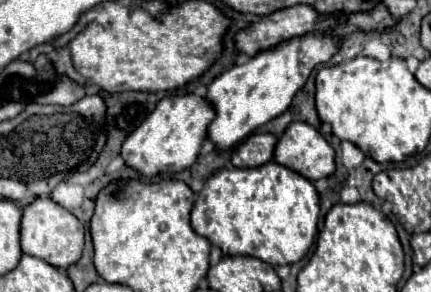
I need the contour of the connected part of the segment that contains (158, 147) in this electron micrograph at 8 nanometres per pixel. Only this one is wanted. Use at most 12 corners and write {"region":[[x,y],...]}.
{"region":[[166,96],[124,140],[144,176],[190,168],[216,112]]}

